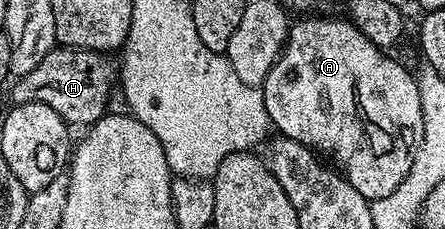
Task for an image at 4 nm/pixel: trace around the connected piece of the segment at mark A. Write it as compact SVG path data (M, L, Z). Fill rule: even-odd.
M319 16L300 17L298 19L299 23L296 26L294 23L288 29L287 44L283 47L282 54L279 55L279 58L273 64L273 68L265 76L261 87L263 99L265 100L265 112L269 112L269 120L272 127L282 137L297 140L301 144L310 146L326 155L337 167L339 173L347 179L347 182L353 184L353 188L357 188L357 192L361 192L361 196L365 196L369 200L374 200L381 196L389 196L389 192L393 192L393 188L397 188L397 184L401 184L401 180L405 180L405 176L409 172L409 164L413 164L413 156L423 139L423 109L421 108L421 96L419 95L419 84L416 75L414 73L410 74L397 59L390 58L392 55L388 51L380 50L379 47L374 46L355 27L354 22L350 20L342 22L339 18L315 17Z

